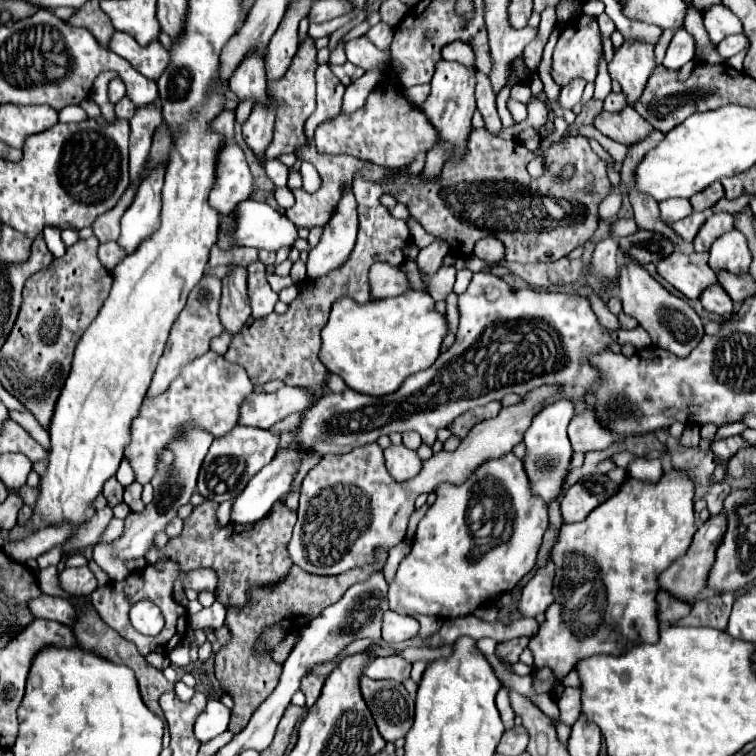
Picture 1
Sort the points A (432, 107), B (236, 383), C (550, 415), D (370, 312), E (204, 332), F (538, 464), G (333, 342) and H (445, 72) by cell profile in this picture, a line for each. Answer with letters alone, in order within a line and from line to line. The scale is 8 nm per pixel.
A H
B
C F
D G
E

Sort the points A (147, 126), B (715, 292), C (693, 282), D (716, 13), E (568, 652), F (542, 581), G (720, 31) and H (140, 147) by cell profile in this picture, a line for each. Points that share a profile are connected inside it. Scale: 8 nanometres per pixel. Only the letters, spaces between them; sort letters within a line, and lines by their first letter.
A H
B
C
D G
E
F

